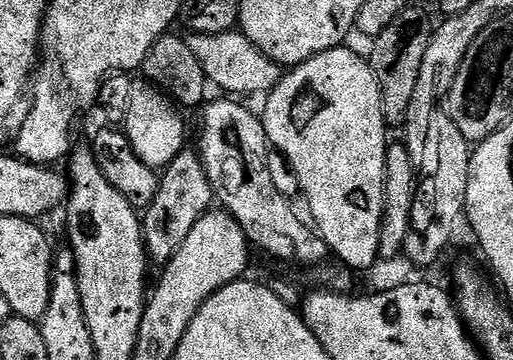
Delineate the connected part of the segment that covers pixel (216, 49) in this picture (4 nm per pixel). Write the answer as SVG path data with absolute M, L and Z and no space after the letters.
M240 31L217 33L216 35L200 35L190 33L186 37L188 47L192 47L192 55L204 67L204 75L211 86L219 85L226 95L242 95L238 93L269 94L278 86L284 69L271 57L265 57L259 49Z

